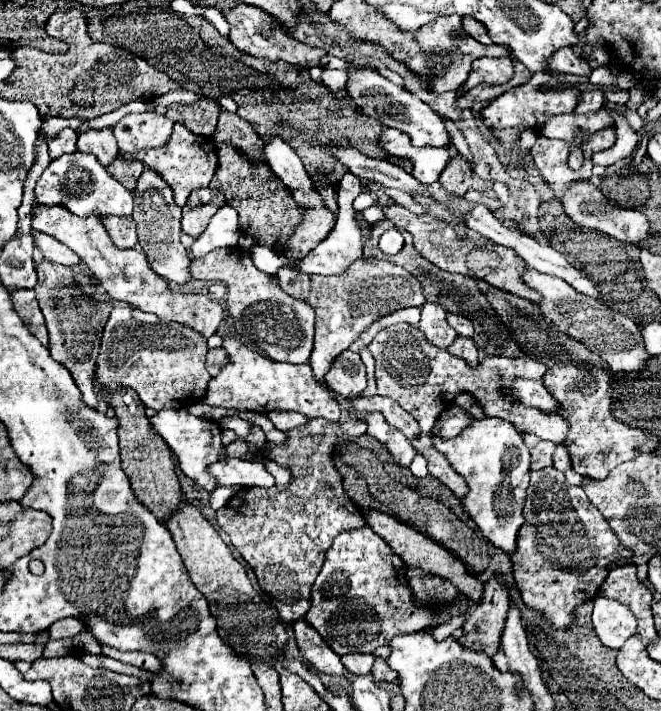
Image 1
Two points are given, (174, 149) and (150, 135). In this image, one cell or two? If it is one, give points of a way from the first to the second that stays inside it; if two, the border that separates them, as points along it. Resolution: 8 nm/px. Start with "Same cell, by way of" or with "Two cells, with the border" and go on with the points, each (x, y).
Two cells, with the border (120, 153), (139, 153), (144, 149), (151, 149), (165, 145), (166, 141), (168, 141), (170, 135), (172, 134), (174, 122)

